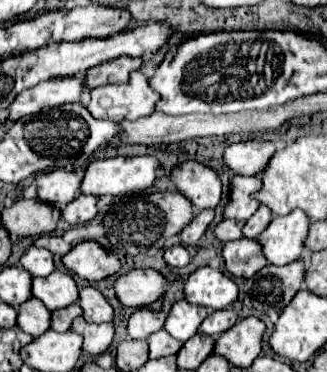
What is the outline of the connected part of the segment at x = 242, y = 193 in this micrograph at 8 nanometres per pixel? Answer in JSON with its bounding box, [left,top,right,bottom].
[223,175,261,221]

